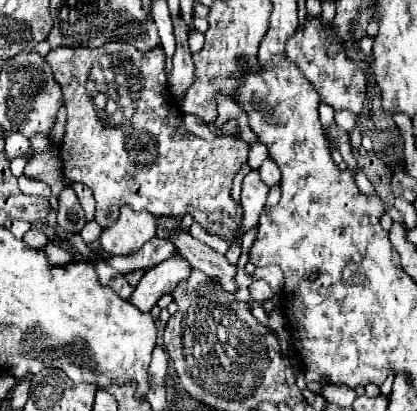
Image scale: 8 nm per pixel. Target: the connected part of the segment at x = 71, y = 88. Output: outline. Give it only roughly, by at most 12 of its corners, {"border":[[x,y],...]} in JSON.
{"border":[[60,47],[62,172],[240,242],[246,142],[172,110],[162,50]]}

